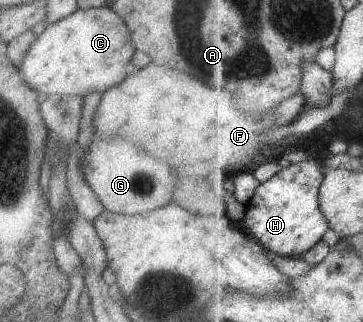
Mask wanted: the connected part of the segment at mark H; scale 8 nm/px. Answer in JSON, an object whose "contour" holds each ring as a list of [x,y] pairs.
{"contour":[[[312,158],[291,163],[281,169],[257,187],[253,198],[241,212],[241,227],[269,252],[286,257],[303,257],[308,250],[324,240],[330,229],[325,213],[321,212],[320,203],[320,188],[325,176],[322,161]]]}

